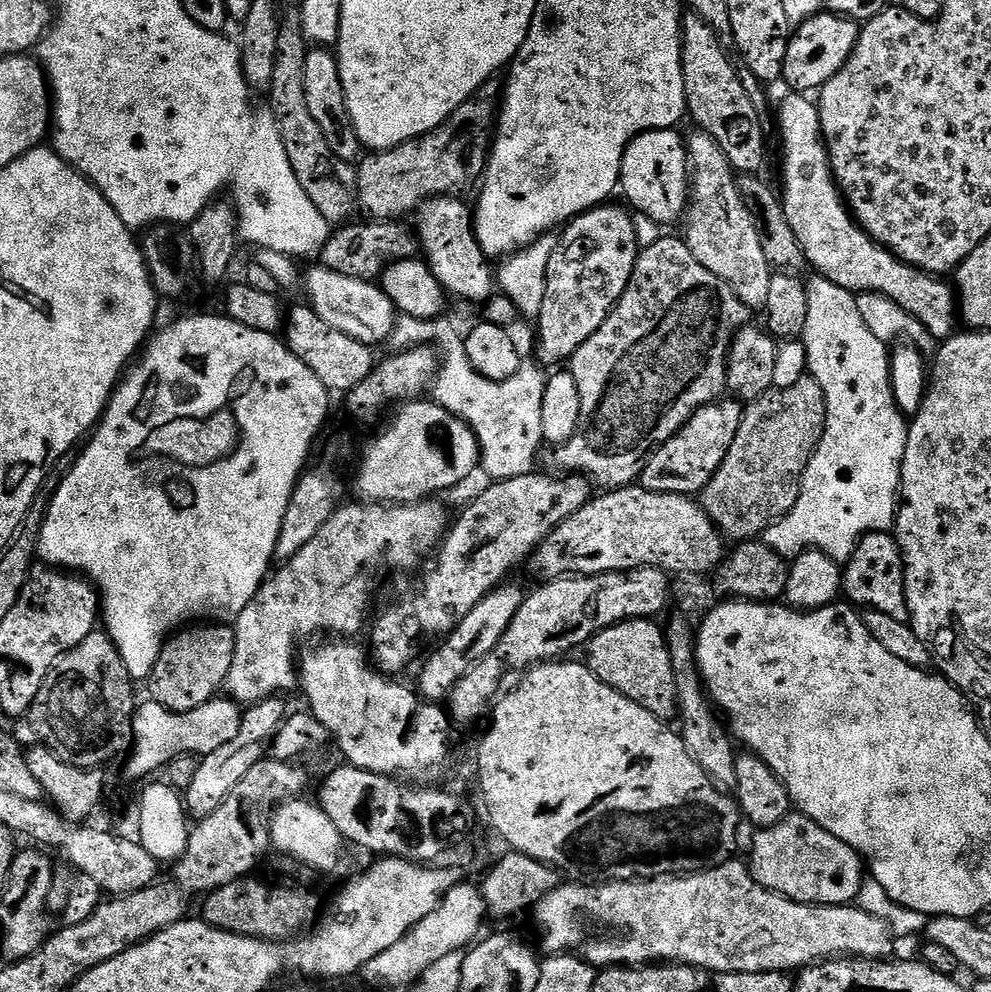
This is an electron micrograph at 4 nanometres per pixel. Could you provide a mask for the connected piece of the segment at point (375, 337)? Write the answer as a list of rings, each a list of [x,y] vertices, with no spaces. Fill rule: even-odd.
[[[323,266],[307,269],[306,288],[308,284],[307,303],[316,311],[322,322],[334,326],[334,330],[342,330],[342,334],[350,334],[358,342],[369,346],[377,346],[389,339],[393,331],[392,323],[398,319],[391,302],[383,291],[378,290],[375,283],[358,278],[346,278],[346,274],[338,274]]]

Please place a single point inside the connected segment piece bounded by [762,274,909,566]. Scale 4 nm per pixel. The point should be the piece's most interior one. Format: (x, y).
(850, 487)

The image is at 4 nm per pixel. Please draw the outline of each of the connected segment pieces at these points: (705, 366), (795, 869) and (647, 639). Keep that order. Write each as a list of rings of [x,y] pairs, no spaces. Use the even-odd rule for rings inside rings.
[[[665,235],[658,242],[654,242],[653,244],[649,244],[647,246],[641,247],[640,256],[636,259],[636,265],[634,266],[634,272],[630,274],[630,280],[628,285],[626,286],[626,290],[622,294],[622,298],[617,302],[614,306],[614,310],[612,313],[608,315],[606,318],[606,322],[602,322],[602,326],[597,330],[590,338],[586,338],[586,342],[582,342],[582,346],[572,357],[570,357],[570,371],[572,373],[572,377],[574,378],[574,382],[578,382],[578,398],[580,399],[580,427],[574,433],[571,438],[566,441],[566,443],[559,445],[555,449],[556,452],[552,456],[552,460],[557,464],[559,471],[564,474],[587,474],[597,485],[601,484],[601,489],[611,490],[613,488],[627,488],[633,482],[639,481],[640,473],[644,470],[644,465],[648,463],[648,460],[652,456],[652,453],[656,451],[660,445],[665,444],[675,432],[681,428],[688,419],[694,413],[697,412],[698,409],[704,408],[707,404],[717,403],[725,395],[726,389],[728,387],[728,347],[732,344],[732,339],[736,336],[736,331],[742,327],[745,327],[749,323],[748,316],[750,316],[750,309],[748,309],[743,302],[738,298],[738,294],[734,294],[734,290],[732,287],[725,282],[722,278],[718,278],[714,274],[710,274],[710,270],[706,270],[706,266],[702,266],[696,259],[694,258],[694,254],[690,254],[690,250],[688,249],[688,245],[684,243],[683,239],[677,238],[676,240],[672,236]]]
[[[790,814],[769,828],[761,828],[752,840],[752,860],[750,871],[755,880],[766,890],[777,892],[788,900],[799,904],[819,904],[821,906],[848,906],[860,892],[866,876],[866,864],[856,849],[851,848],[842,838],[834,838],[830,830],[818,826],[808,816]]]
[[[652,618],[624,620],[602,630],[586,645],[586,663],[599,680],[606,682],[606,686],[618,690],[618,694],[630,698],[630,702],[638,702],[642,710],[650,710],[650,714],[661,718],[675,717],[678,712],[676,675],[670,662],[665,629],[656,623]]]

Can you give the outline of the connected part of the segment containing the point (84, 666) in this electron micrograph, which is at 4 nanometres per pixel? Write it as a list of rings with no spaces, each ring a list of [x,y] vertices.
[[[104,630],[91,632],[89,636],[82,638],[82,642],[78,646],[74,646],[66,655],[60,658],[60,661],[50,670],[50,674],[46,674],[46,682],[42,682],[42,690],[38,690],[38,698],[34,698],[28,714],[19,717],[19,719],[15,721],[16,728],[14,727],[14,735],[16,741],[25,746],[43,746],[49,748],[58,758],[62,758],[68,764],[73,764],[76,768],[83,768],[85,770],[103,769],[105,767],[103,764],[108,764],[111,760],[118,759],[120,755],[123,757],[132,747],[132,723],[136,717],[138,707],[136,692],[132,687],[134,687],[132,675],[126,670],[126,662],[122,662],[122,654],[114,646],[112,637]]]

